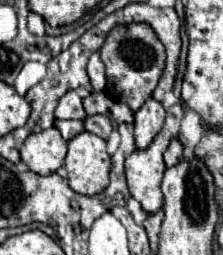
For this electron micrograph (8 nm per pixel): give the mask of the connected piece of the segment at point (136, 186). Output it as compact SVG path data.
M181 103L169 107L169 109L167 109L165 125L163 125L163 129L157 133L157 137L153 139L153 143L151 143L149 147L145 147L145 149L135 149L135 151L125 159L125 177L127 177L129 191L131 191L131 195L133 195L137 201L141 201L145 213L155 213L157 209L163 207L163 193L161 193L161 179L163 179L163 173L165 173L163 153L165 153L167 147L169 147L169 139L175 139L175 137L177 137L181 119L183 119L183 107L181 107Z

